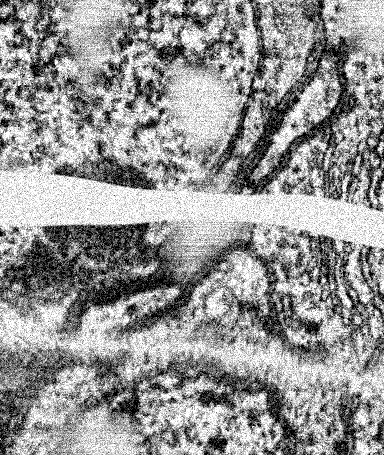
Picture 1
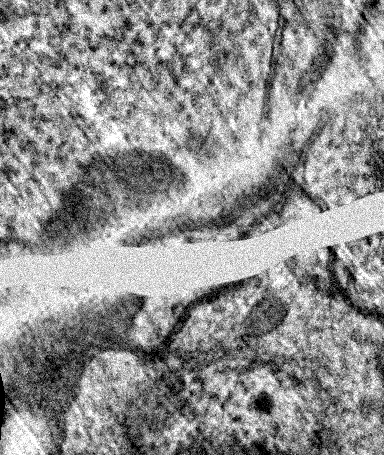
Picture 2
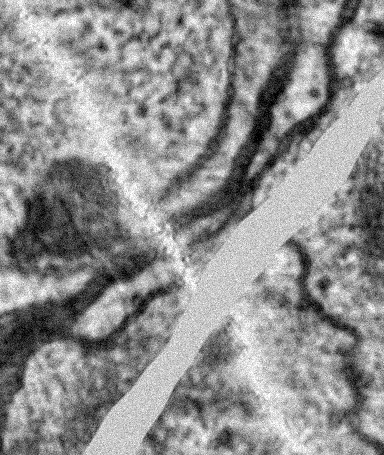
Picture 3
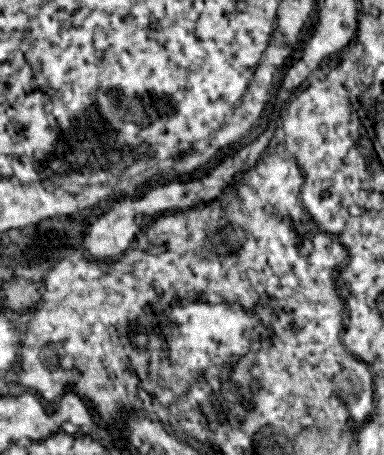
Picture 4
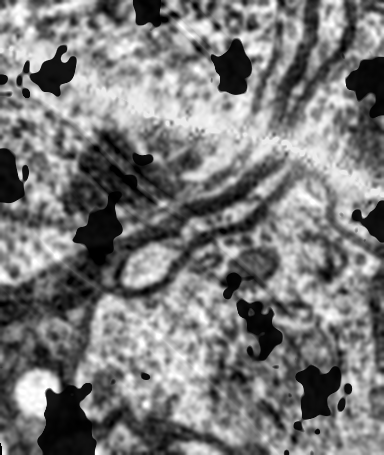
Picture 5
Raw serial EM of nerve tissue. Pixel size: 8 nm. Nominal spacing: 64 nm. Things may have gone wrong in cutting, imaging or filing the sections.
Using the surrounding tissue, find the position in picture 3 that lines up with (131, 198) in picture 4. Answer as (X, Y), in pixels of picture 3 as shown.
(122, 281)

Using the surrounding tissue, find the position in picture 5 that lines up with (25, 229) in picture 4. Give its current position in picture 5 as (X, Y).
(56, 273)

